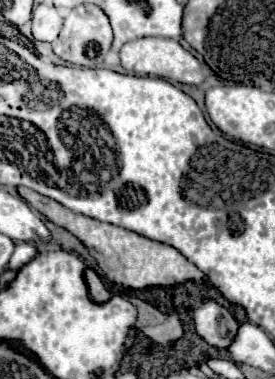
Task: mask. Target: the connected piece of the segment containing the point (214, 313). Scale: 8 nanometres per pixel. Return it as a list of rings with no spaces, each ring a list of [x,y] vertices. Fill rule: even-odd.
[[[204,302],[200,308],[194,310],[192,318],[196,332],[214,348],[228,348],[238,334],[238,322],[224,306],[216,302]]]

